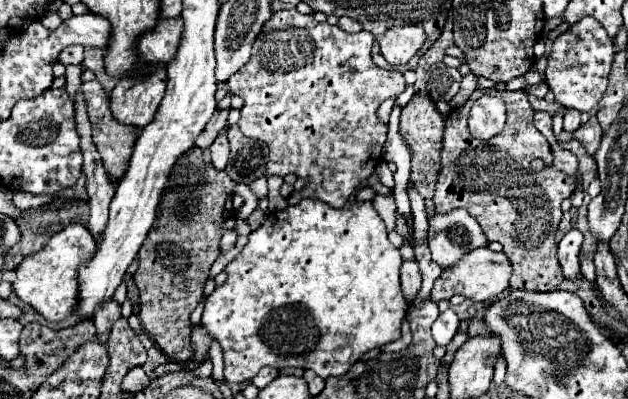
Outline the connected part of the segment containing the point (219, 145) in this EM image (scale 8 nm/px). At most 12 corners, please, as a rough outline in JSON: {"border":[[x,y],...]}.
{"border":[[219,134],[209,146],[213,166],[225,170],[229,158],[229,142]]}

